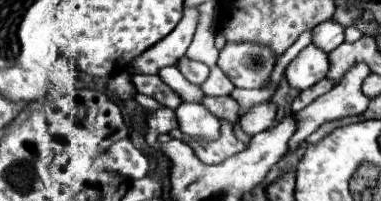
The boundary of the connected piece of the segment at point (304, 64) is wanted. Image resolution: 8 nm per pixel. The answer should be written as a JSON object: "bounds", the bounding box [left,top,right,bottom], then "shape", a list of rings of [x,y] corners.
{"bounds":[286,45,328,91],"shape":[[[308,45],[286,67],[286,81],[290,83],[290,87],[304,91],[314,83],[322,81],[328,73],[328,67],[328,55],[314,45]]]}

